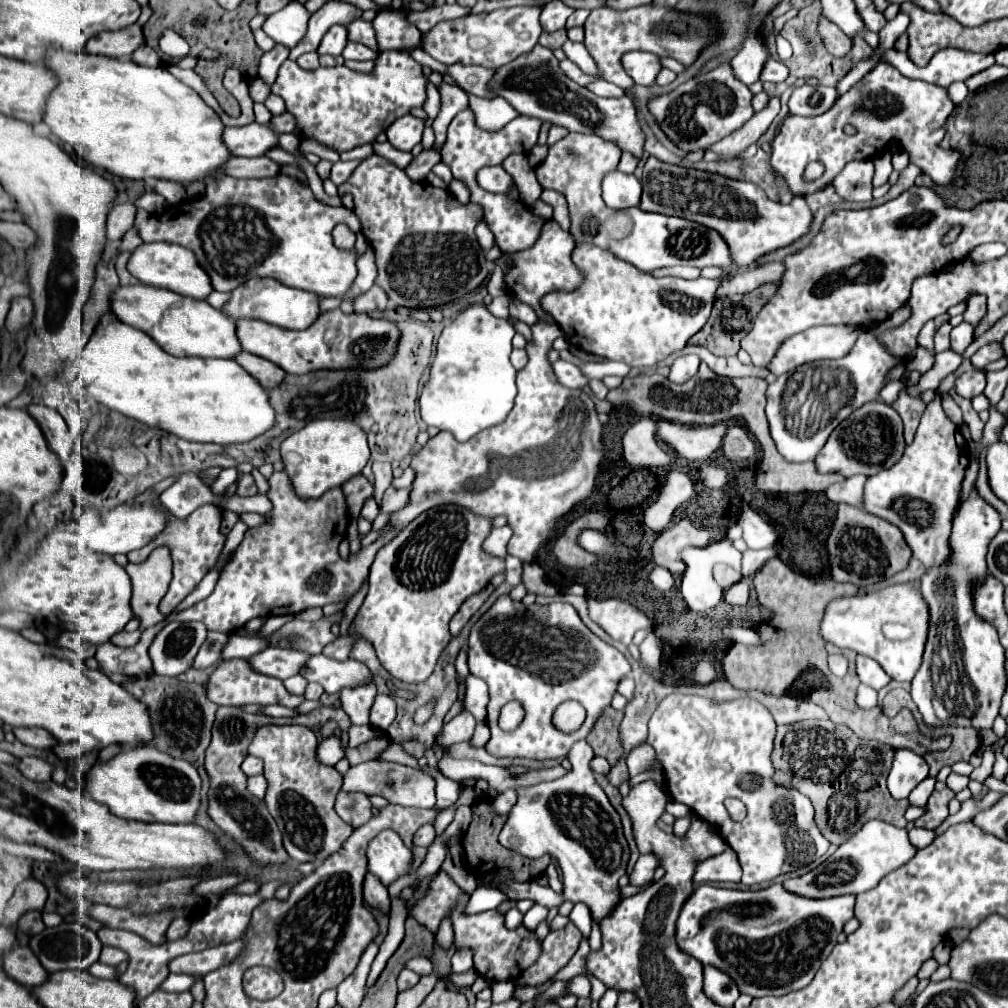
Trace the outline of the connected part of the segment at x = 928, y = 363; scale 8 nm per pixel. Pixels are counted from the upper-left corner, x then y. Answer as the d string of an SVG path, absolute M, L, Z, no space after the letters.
M916 347L914 349L914 353L912 353L912 359L908 361L908 365L906 365L908 369L916 369L918 373L928 373L932 367L934 367L934 353L932 351L928 351L926 347Z

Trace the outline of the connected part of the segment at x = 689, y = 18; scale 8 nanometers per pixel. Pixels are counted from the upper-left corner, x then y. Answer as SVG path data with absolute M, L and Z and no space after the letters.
M652 5L634 7L628 11L612 11L612 9L596 9L590 11L586 23L584 23L586 39L584 45L594 57L594 61L600 67L602 79L628 89L632 87L632 79L624 73L620 65L620 55L626 51L650 51L658 53L660 57L672 57L680 61L682 65L690 65L698 51L714 39L712 23L704 21L696 15L684 15L674 13L672 9L656 9Z

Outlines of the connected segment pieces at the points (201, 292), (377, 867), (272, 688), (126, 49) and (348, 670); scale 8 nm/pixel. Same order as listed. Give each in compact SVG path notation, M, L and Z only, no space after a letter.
M144 243L144 245L140 245L128 261L128 271L146 285L164 287L168 291L174 291L178 295L192 297L192 299L206 299L214 291L208 273L204 269L200 269L200 263L194 257L194 253L180 245L172 245L172 243Z
M386 829L376 835L368 845L368 871L376 875L386 887L408 873L412 865L412 853L402 839Z
M230 659L230 661L222 661L218 665L218 669L212 673L208 685L208 699L214 701L216 705L284 705L284 707L292 707L296 709L302 701L294 701L296 697L292 693L286 691L286 687L282 685L282 681L260 675L260 673L252 673L252 669L248 669L248 663L244 659Z
M134 23L128 29L104 31L92 37L92 41L88 41L86 45L86 53L114 57L114 59L128 59L142 43L144 43L142 29Z
M310 655L306 665L300 669L300 675L306 681L320 683L330 695L340 693L340 689L344 687L360 685L372 677L368 667L360 661L334 661L324 655Z

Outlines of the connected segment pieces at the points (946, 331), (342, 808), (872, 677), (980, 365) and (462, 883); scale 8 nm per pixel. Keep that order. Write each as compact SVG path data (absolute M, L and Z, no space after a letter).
M944 323L938 331L936 331L936 335L934 335L934 351L936 353L940 353L940 351L946 351L948 347L950 347L950 331L952 331L952 325L950 323Z
M340 791L336 797L336 813L352 827L360 827L372 817L372 803L366 793Z
M858 655L856 657L856 671L858 671L858 677L864 685L880 691L882 687L886 687L892 679L886 675L886 671L874 661L874 659L868 659L864 655Z
M988 343L984 347L980 347L972 357L970 357L970 363L976 367L976 369L984 369L988 363L996 361L1002 357L1002 347L1000 343Z
M447 848L447 857L441 866L453 881L466 893L471 894L477 887L476 878L465 868L456 867L451 859L449 848Z

